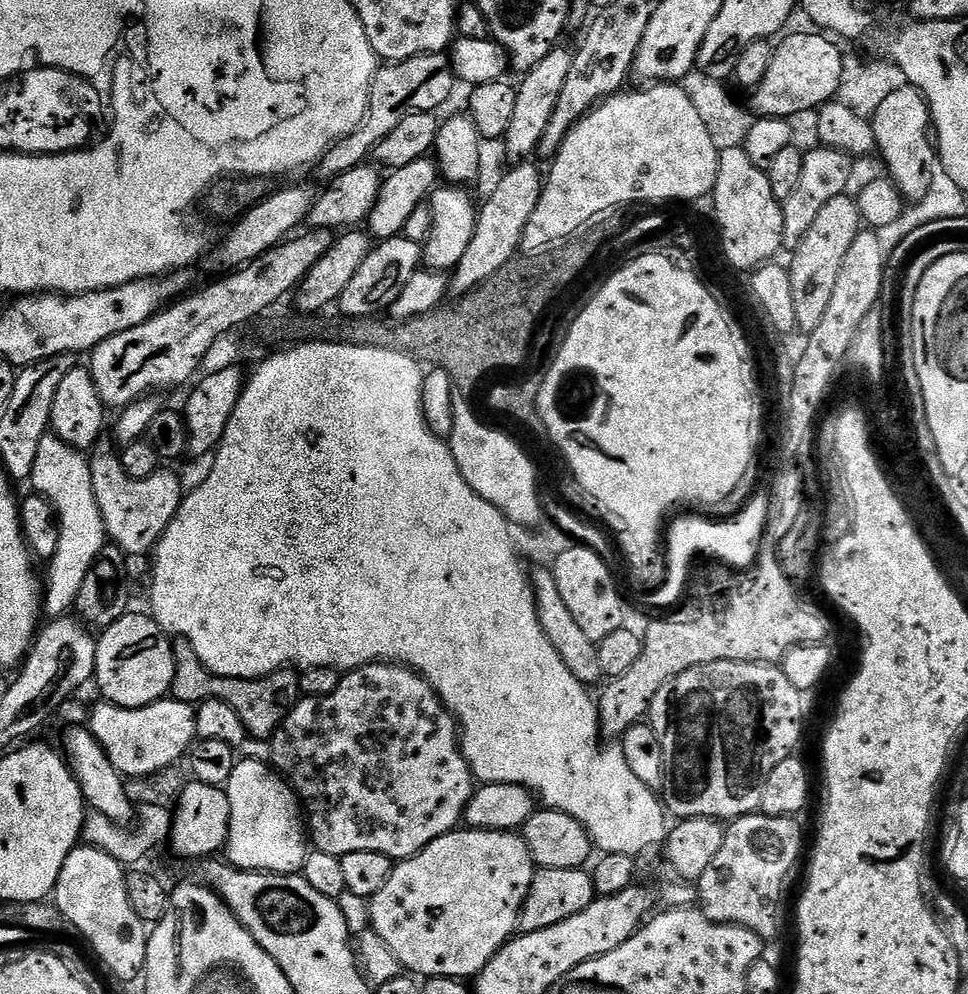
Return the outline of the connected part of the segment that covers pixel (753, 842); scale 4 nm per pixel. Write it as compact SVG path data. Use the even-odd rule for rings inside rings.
M753 814L727 825L722 850L698 876L698 907L719 924L737 924L771 942L784 924L784 883L800 860L804 836L791 816Z

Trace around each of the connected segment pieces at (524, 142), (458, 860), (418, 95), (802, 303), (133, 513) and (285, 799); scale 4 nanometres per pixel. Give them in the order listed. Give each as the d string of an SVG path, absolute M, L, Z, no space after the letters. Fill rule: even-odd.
M564 46L553 48L538 66L523 73L521 84L516 88L514 115L506 134L502 138L502 145L508 151L509 161L524 162L529 159L531 152L535 153L542 142L542 134L546 134L546 126L550 126L550 118L558 106L558 98L566 86L566 78L570 78L573 53L567 52Z
M453 830L430 842L418 855L401 860L393 867L390 878L368 905L371 929L413 977L475 978L498 954L503 944L513 939L520 923L520 912L532 885L534 865L528 844L516 832Z
M427 52L397 64L385 63L383 66L377 67L376 77L372 79L372 89L368 99L368 115L364 117L363 122L355 132L351 132L349 136L338 141L320 159L318 171L320 171L321 178L324 179L324 182L331 182L336 176L346 174L346 170L354 170L360 164L365 163L369 159L370 153L375 149L376 144L382 142L382 138L386 138L386 134L393 132L398 126L398 122L402 122L402 118L419 112L436 112L440 110L440 107L451 98L452 91L456 87L458 87L458 81L456 73L452 71L451 59L443 52Z
M851 195L830 198L826 207L814 218L806 238L791 253L792 264L788 268L790 286L794 290L794 310L798 313L797 329L801 333L813 332L822 322L826 309L830 307L830 298L834 298L834 286L838 282L838 273L842 271L846 254L854 246L854 238L862 231L860 207Z
M108 436L101 437L91 449L89 464L94 498L98 498L98 510L102 514L107 539L117 544L129 558L144 556L147 552L149 555L160 543L165 528L170 526L180 509L182 491L179 478L167 468L161 468L145 480L130 478L121 464L115 443Z
M240 758L226 791L232 807L226 845L227 863L237 870L250 872L299 873L308 857L310 844L306 839L302 805L292 785L271 763Z

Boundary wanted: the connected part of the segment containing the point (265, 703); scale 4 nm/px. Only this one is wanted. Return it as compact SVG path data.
M181 636L172 640L172 653L174 654L174 682L172 683L171 699L199 706L207 700L226 702L242 718L242 726L246 726L249 737L253 741L271 741L277 730L284 723L285 718L293 708L300 703L300 672L289 666L281 668L278 672L271 672L268 676L261 676L259 680L243 680L229 676L216 676L194 654L194 646L186 642Z

